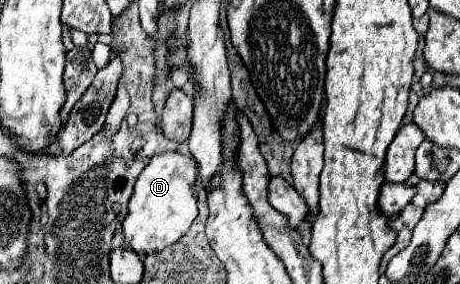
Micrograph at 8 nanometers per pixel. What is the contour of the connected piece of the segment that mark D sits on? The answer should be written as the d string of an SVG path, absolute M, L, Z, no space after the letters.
M173 153L155 155L149 165L141 171L135 191L129 201L129 213L123 221L125 243L139 255L159 253L165 247L173 245L181 239L197 217L197 197L195 197L195 181L197 181L197 163L195 159Z

